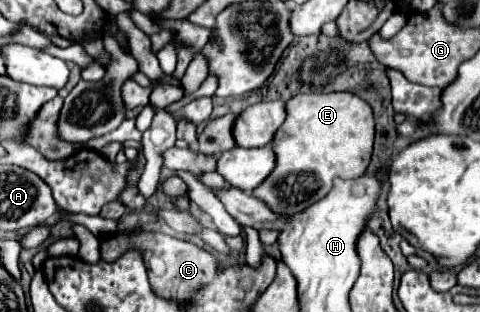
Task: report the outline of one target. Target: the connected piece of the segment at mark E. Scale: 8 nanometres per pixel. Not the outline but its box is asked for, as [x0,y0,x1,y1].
[252,92,374,216]

